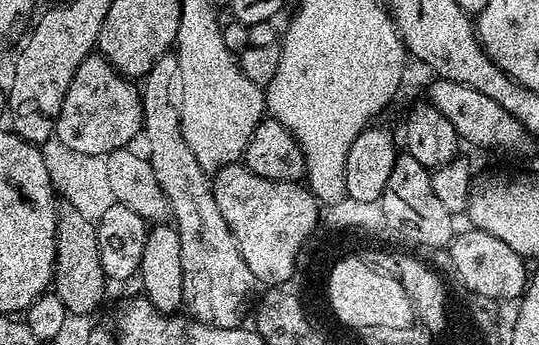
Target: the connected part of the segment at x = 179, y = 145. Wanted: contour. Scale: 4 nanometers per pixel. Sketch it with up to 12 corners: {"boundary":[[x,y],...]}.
{"boundary":[[176,54],[141,85],[188,314],[243,322],[255,280],[180,125]]}

